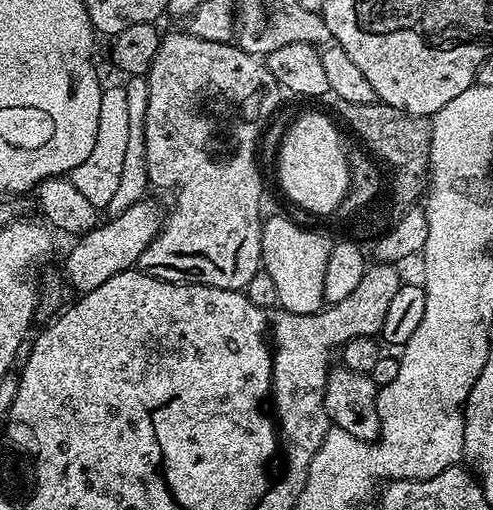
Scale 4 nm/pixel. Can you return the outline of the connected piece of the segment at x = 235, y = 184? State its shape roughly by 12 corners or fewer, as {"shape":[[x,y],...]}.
{"shape":[[161,35],[146,181],[178,218],[138,257],[245,291],[262,266],[259,55]]}

